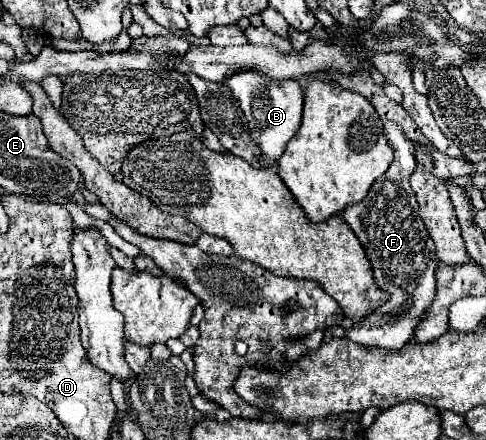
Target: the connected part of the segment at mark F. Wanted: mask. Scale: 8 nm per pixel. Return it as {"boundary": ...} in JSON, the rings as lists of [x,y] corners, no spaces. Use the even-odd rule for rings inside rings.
{"boundary":[[[385,121],[383,131],[395,153],[395,159],[391,167],[373,183],[369,195],[361,203],[343,211],[343,219],[363,243],[363,249],[373,265],[377,285],[387,289],[391,299],[381,305],[379,311],[367,315],[359,325],[353,325],[349,331],[345,331],[345,337],[365,347],[401,349],[413,339],[417,319],[421,319],[425,307],[429,307],[429,299],[433,299],[435,259],[433,241],[425,231],[415,193],[409,185],[409,177],[417,167],[415,145],[393,121]]]}

